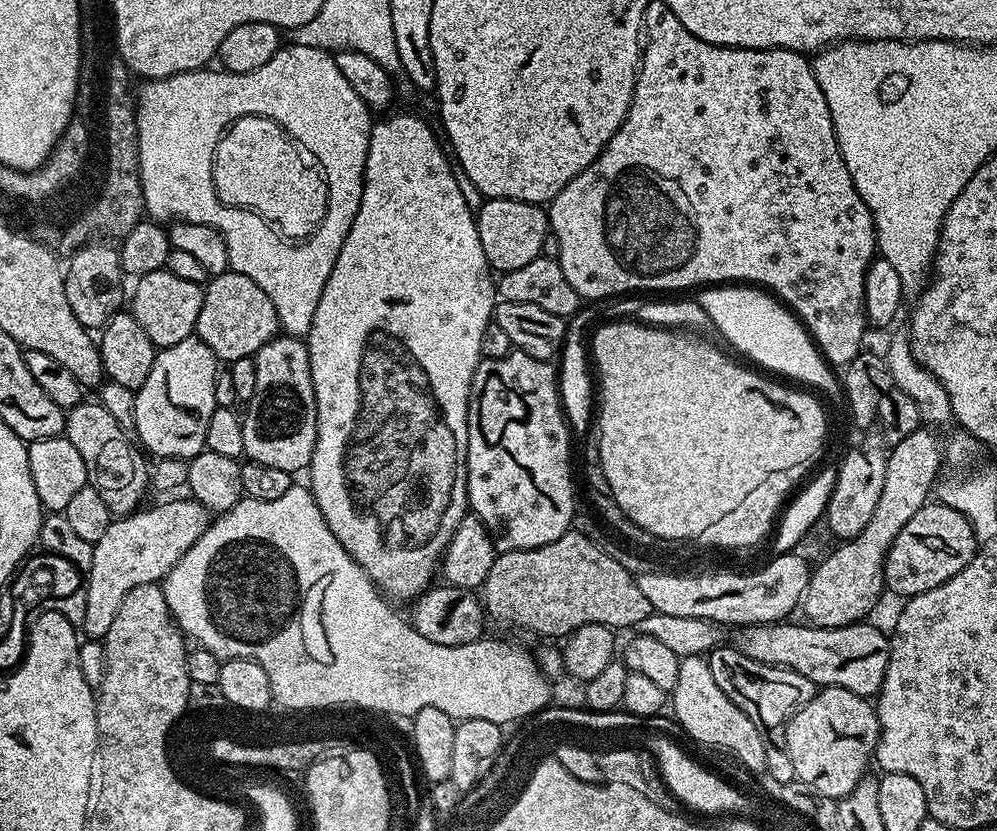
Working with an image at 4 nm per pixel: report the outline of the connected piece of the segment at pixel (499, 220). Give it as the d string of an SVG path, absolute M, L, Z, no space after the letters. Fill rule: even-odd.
M488 198L483 203L484 205L475 213L475 218L478 226L478 238L482 238L482 250L488 259L488 267L492 269L493 273L503 274L510 270L519 270L521 266L527 266L529 262L534 262L534 258L540 256L542 238L550 235L547 211L539 204L510 198L498 198L497 200Z

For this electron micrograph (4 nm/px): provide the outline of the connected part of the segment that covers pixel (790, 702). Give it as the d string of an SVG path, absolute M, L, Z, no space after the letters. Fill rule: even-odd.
M750 659L740 663L744 663L736 668L740 681L730 688L732 701L743 710L746 718L750 718L750 722L754 722L754 726L758 726L762 734L762 746L766 750L767 775L772 775L777 785L785 784L796 779L796 775L794 762L790 762L790 754L786 750L784 731L790 718L794 718L794 714L798 714L798 710L802 710L802 706L806 706L806 702L810 702L810 698L816 696L817 685L812 684L810 678L789 668L770 666Z

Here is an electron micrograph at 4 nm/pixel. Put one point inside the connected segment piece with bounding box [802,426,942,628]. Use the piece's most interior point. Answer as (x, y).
(846, 585)

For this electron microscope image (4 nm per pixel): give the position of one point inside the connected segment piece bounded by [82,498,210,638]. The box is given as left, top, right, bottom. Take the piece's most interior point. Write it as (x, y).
(141, 547)

